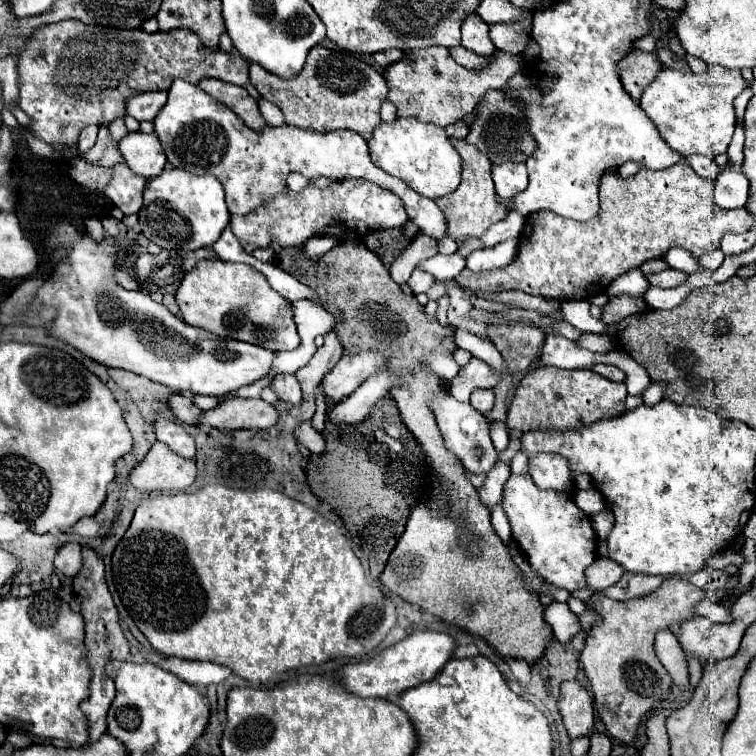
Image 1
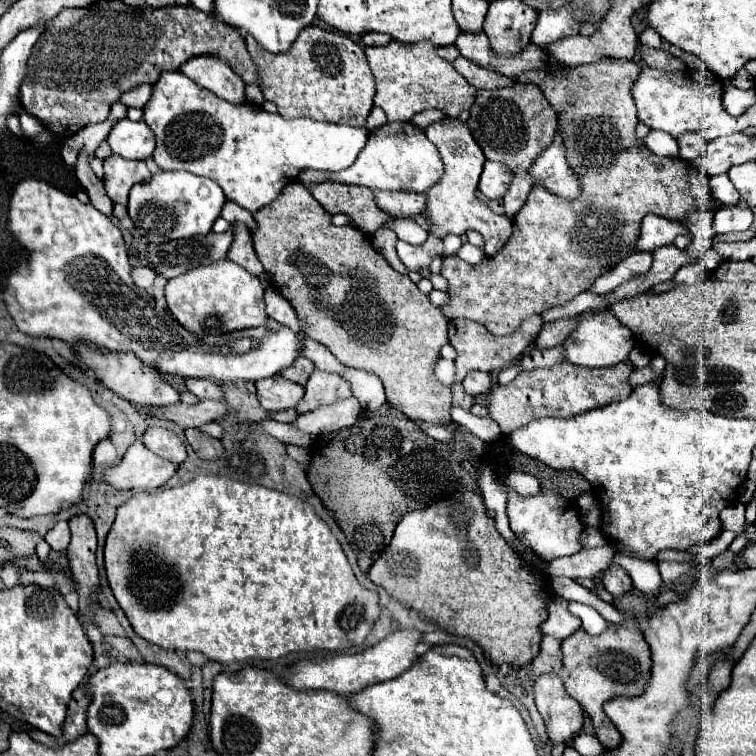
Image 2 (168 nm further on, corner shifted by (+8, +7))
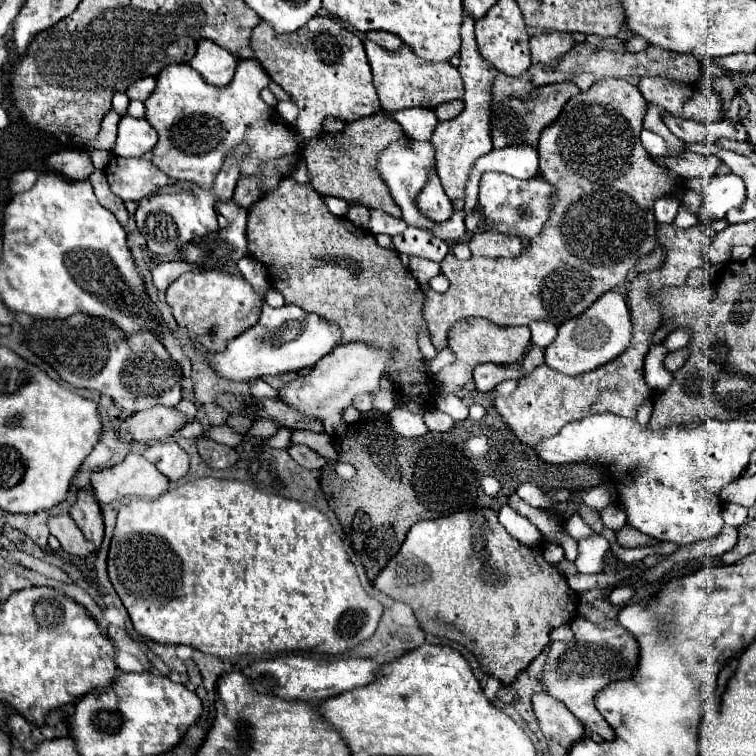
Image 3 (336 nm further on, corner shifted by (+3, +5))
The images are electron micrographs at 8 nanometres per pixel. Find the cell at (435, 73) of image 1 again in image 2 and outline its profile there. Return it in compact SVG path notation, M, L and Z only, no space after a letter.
M391 40L383 48L365 48L365 56L377 88L375 106L383 108L389 122L409 122L415 114L429 108L439 108L447 116L457 118L475 102L477 90L435 52L431 42L405 44Z

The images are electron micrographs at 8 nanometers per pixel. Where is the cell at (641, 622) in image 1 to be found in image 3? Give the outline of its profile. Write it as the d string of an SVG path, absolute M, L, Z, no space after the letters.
M584 618L576 620L576 638L570 642L552 642L548 652L548 662L544 668L544 688L550 696L564 702L574 716L588 726L592 732L600 734L604 740L614 740L614 730L610 730L610 724L602 718L602 714L594 706L596 694L606 688L610 682L628 680L636 674L640 646L636 638L630 632L610 632L600 630L600 626L592 622L584 622Z

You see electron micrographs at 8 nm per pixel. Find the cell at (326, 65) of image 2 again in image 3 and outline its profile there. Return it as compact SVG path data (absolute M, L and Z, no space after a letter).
M314 16L292 36L276 36L270 24L260 22L252 32L252 48L268 76L282 86L298 106L294 128L302 138L316 138L322 132L322 122L330 116L348 124L380 112L364 44L336 20Z

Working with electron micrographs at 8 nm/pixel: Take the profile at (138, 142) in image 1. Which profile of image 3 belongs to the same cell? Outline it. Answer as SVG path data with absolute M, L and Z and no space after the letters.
M126 114L118 124L118 138L112 152L120 158L140 158L150 152L156 142L158 134L146 120Z

